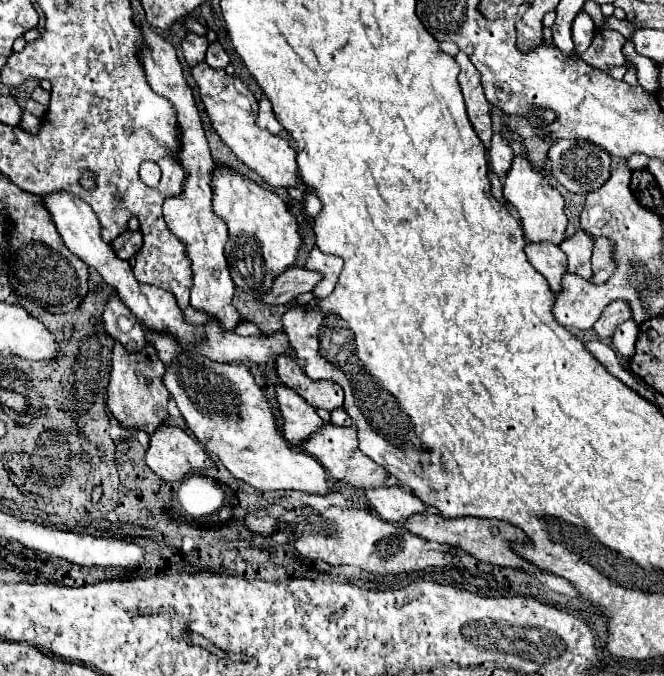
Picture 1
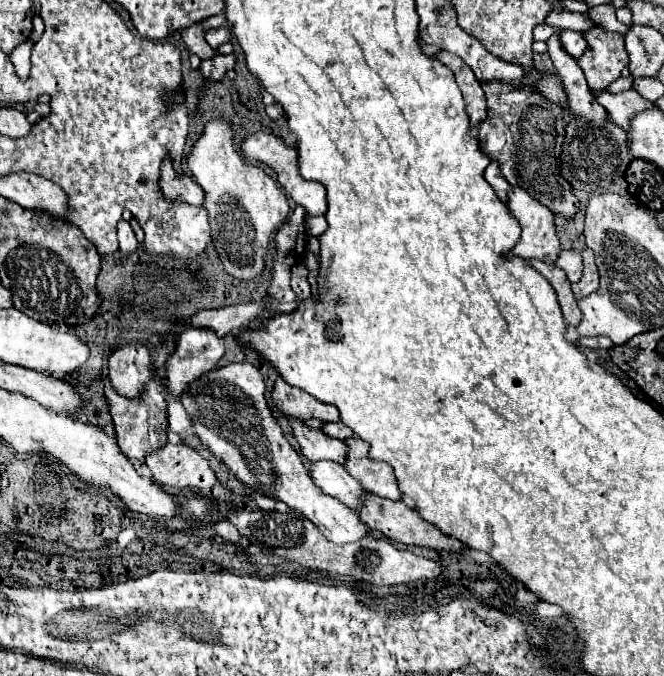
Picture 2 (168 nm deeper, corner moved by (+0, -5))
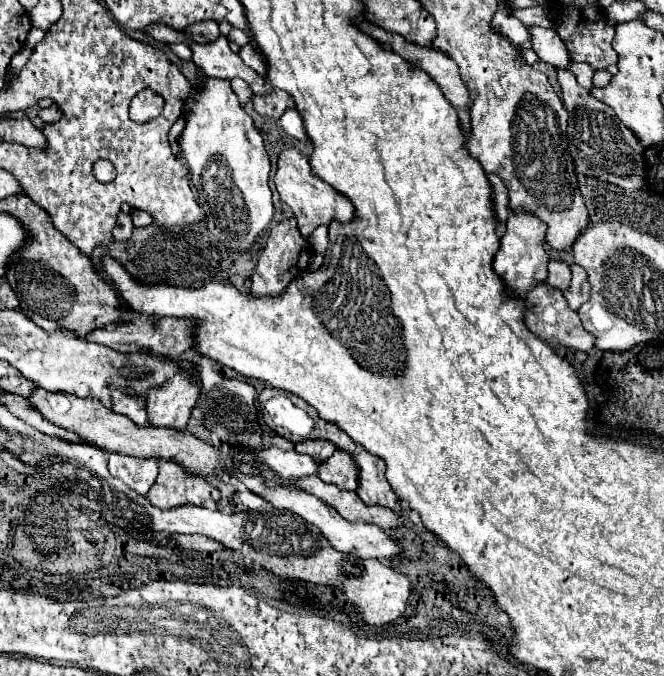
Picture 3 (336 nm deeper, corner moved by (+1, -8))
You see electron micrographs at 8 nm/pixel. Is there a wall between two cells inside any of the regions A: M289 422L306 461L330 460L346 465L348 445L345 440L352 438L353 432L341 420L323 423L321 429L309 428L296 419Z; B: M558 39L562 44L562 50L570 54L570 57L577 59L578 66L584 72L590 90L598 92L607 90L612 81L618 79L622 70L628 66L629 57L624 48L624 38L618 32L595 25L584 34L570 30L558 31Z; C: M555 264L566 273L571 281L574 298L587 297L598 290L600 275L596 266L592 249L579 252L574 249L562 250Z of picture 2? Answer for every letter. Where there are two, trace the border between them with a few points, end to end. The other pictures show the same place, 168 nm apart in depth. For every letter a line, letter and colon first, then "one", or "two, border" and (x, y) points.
A: two, border (320, 431), (332, 436), (344, 441)
B: two, border (583, 34), (586, 45), (578, 59)
C: two, border (581, 252), (581, 276), (571, 283)

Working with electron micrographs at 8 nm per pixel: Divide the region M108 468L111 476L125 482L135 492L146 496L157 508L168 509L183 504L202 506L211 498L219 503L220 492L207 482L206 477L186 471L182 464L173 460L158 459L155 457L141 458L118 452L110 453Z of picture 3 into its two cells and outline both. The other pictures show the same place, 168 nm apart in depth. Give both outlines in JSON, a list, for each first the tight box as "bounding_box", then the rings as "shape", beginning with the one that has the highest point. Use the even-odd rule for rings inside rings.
[{"bounding_box":[108,452,160,496],"shape":[[[112,452],[108,459],[108,468],[111,476],[146,496],[153,481],[157,479],[159,462],[160,459],[155,457],[141,458]]]},{"bounding_box":[146,459,220,509],"shape":[[[160,459],[157,479],[146,497],[153,506],[168,509],[183,504],[202,506],[211,498],[219,503],[220,492],[206,477],[186,471],[182,464]]]}]

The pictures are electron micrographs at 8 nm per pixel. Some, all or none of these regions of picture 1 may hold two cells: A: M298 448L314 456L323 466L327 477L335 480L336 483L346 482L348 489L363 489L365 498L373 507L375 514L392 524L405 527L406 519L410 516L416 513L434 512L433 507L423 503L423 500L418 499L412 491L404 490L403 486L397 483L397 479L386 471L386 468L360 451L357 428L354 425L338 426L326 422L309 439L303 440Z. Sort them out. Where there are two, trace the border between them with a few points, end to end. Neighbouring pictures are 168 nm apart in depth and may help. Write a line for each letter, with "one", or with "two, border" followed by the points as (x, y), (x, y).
A: two, border (397, 484), (370, 487), (364, 490)

